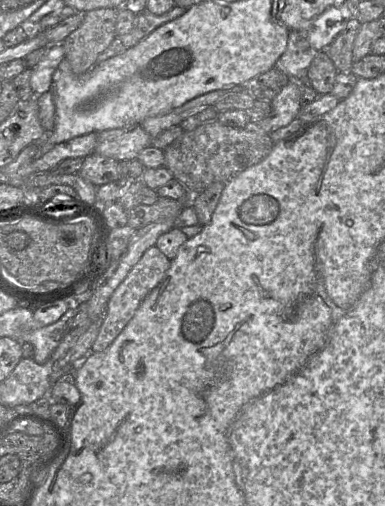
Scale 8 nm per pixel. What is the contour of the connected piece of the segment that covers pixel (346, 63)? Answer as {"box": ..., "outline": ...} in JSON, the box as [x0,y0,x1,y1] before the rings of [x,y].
{"box":[325,17,362,72],"outline":[[[353,17],[348,22],[344,31],[325,50],[338,72],[350,72],[354,64],[354,41],[362,24],[357,17]]]}

